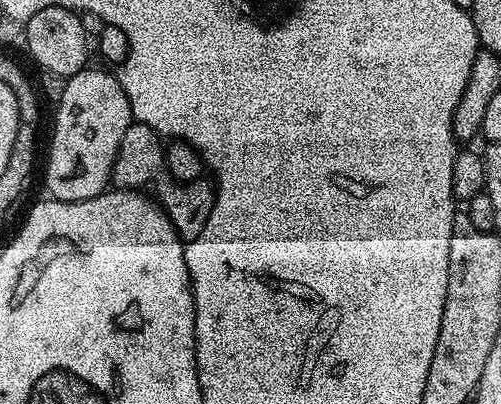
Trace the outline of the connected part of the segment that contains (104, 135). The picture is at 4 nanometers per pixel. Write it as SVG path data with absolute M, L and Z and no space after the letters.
M85 67L65 80L62 99L55 106L56 126L52 129L44 181L57 201L94 199L109 188L118 143L122 143L126 127L134 121L119 76L92 68Z

